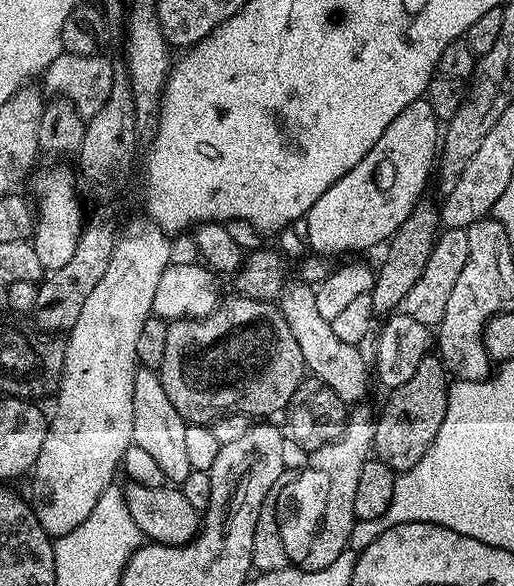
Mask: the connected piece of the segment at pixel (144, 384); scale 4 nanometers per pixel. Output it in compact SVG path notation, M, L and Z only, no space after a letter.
M141 370L138 371L137 377L135 378L135 394L133 395L133 443L138 444L143 451L147 454L151 454L151 459L155 462L159 462L159 470L163 470L166 481L172 482L174 485L179 486L187 478L187 474L193 471L191 462L187 459L187 434L185 433L186 420L179 414L179 410L175 410L175 406L171 406L171 398L167 398L167 390L163 390L161 385L160 375L153 370Z

